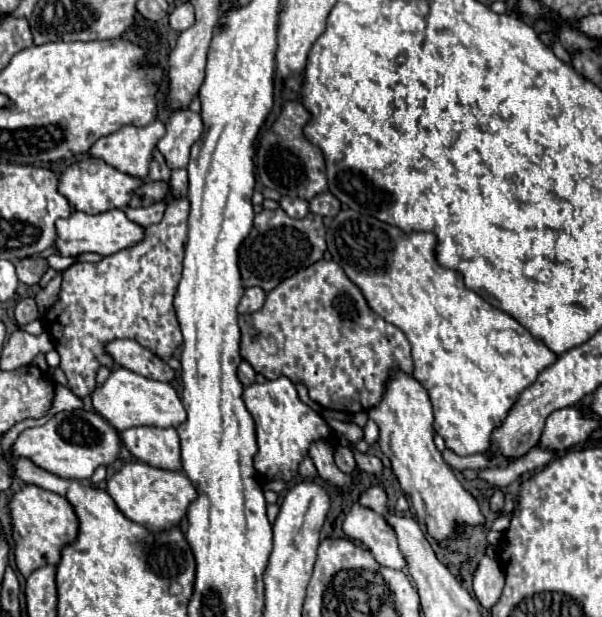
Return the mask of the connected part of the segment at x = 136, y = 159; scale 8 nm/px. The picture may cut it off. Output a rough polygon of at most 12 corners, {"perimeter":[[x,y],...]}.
{"perimeter":[[164,124],[124,126],[88,154],[134,178],[148,176]]}

